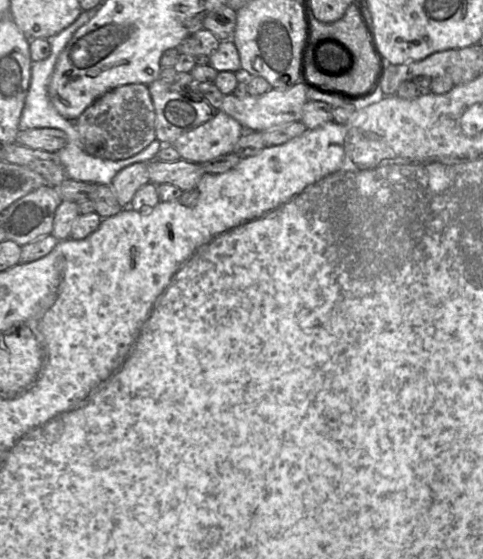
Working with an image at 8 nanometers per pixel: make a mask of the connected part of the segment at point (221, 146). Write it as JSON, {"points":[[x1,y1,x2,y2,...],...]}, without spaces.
{"points":[[218,111,212,119,182,134,171,145,179,152,182,159,193,163,205,163,232,153,244,133,243,126,237,120,223,111]]}

